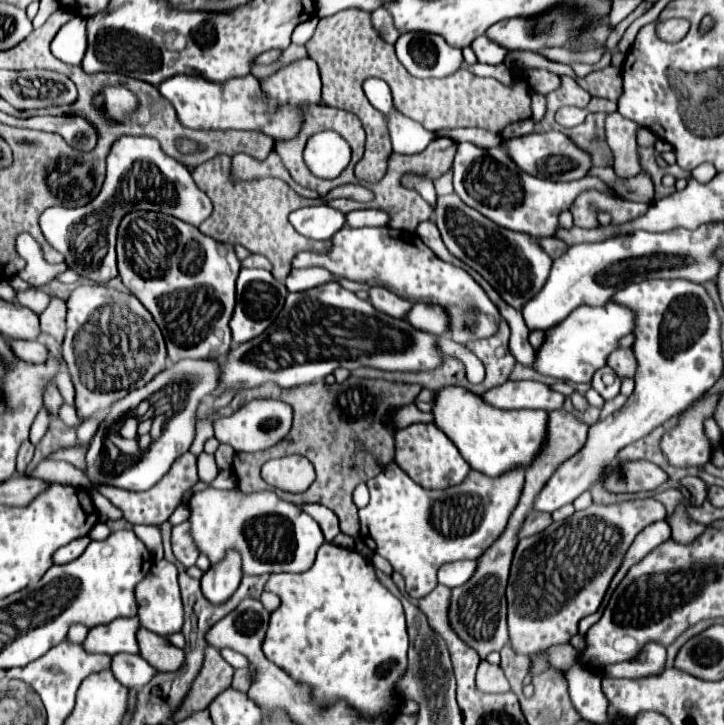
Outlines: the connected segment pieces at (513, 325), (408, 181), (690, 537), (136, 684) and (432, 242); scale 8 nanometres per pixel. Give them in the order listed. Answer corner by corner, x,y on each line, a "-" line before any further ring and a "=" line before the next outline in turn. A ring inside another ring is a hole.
477,280
477,282
485,288
487,296
493,300
493,304
499,308
501,316
507,320
507,324
509,324
509,328
511,328
509,350
511,350
513,358
515,358
518,363
527,365
527,368
533,368
533,364
535,364
535,350
531,348
531,344
529,344
529,340
527,340
529,330
527,330
527,326
525,326
525,322
523,322
523,318
521,318
521,312
515,310
513,306
509,306
485,280
=
405,176
403,178
403,186
409,186
413,190
417,190
435,210
437,206
437,194
435,194
435,188
433,188
433,182
429,182
427,178
417,178
417,176
=
679,506
673,516
667,516
667,522
669,522
671,530
673,530
671,538
675,542
679,542
679,544
691,544
691,542
695,542
705,532
705,526
699,524
699,522
693,522
687,516
683,506
=
133,654
113,656
111,672
113,672
113,676
117,672
117,680
123,686
133,688
133,690
147,686
153,680
153,676
157,676
157,670
147,660
143,660
141,656
133,656
=
431,220
421,222
421,224
417,226
417,230
415,230
415,232
421,236
421,240
423,240
431,250
435,250
435,254
437,254
441,260
451,262
451,264
455,264
455,266
457,266
457,258
453,258
453,255
447,252
447,248
445,248
445,246
443,246
443,242
441,242
439,230
437,230
437,226
435,226

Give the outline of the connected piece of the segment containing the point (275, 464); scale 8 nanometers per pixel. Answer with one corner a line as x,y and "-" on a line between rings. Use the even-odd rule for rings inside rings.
293,454
265,462
261,476
267,484
285,492
305,492
315,480
315,470
305,456

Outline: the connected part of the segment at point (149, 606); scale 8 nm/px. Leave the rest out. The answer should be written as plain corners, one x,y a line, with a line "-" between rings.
159,560
153,564
153,570
145,576
145,582
137,586
137,604
139,604
139,618
141,626
159,634
159,636
171,636
181,632
183,628
183,606
179,596
179,584
177,584
179,570
169,560

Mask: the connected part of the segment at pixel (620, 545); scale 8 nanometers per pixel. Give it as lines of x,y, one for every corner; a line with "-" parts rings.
655,498
647,500
629,500
609,506
589,506
587,510
575,512
563,522
553,522
549,528
539,532
537,536
523,538
517,544
511,576
507,584
507,602
509,602
509,634
511,634
511,648
517,654
531,656
539,650
549,646
567,644
577,634
577,624
581,618
597,612
603,602
603,596
609,588
609,582
621,568
625,552
633,544
635,536
649,524
657,520
665,520
665,506

